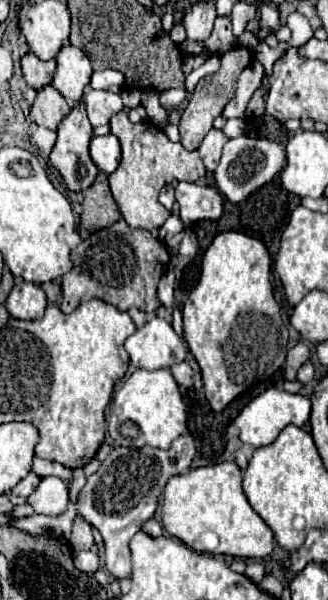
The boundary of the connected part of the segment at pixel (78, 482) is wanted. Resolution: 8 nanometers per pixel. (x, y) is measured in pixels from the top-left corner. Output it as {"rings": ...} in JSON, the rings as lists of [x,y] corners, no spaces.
{"rings":[[[79,468],[79,470],[75,470],[73,472],[73,478],[71,478],[73,482],[71,482],[71,490],[69,490],[69,498],[73,500],[73,498],[77,498],[77,494],[79,494],[79,490],[85,486],[85,474],[83,474],[83,470]]]}

